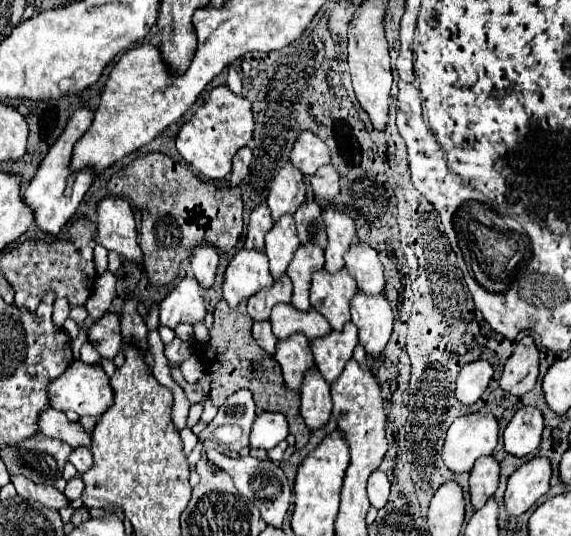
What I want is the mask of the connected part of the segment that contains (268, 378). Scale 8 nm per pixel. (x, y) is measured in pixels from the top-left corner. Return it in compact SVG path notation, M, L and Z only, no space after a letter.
M224 299L216 303L214 311L214 325L208 331L208 341L204 345L194 343L194 353L198 359L202 359L206 373L210 373L210 399L214 405L224 405L226 397L234 395L238 389L248 389L254 395L254 401L264 411L278 411L288 419L290 433L296 437L296 447L302 449L308 443L310 429L304 423L300 415L300 397L296 391L288 389L282 379L282 369L274 357L264 353L262 347L258 347L256 339L252 337L252 317L246 313L246 301L240 301L242 305L229 307Z

